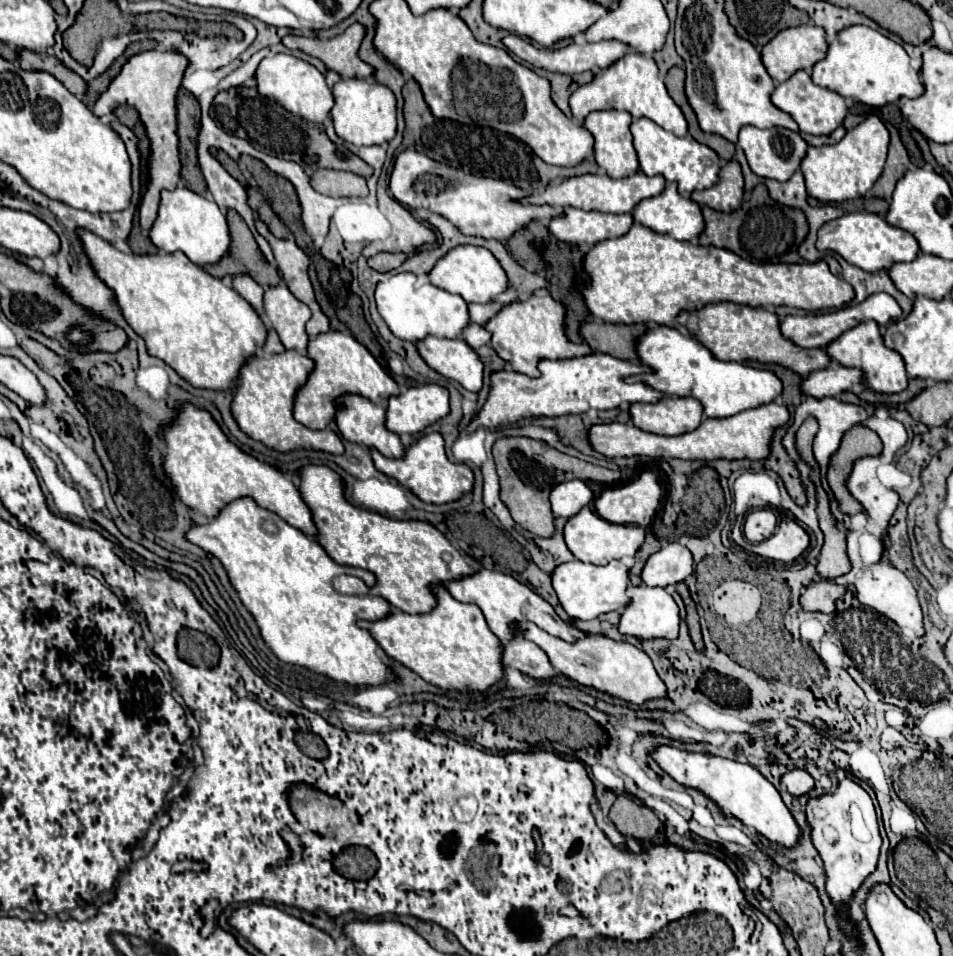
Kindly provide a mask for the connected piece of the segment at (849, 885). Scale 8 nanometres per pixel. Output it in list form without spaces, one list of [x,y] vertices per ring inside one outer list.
[[[844,778],[836,792],[824,794],[822,798],[808,800],[806,806],[806,818],[812,826],[812,842],[816,850],[822,856],[824,870],[826,870],[826,892],[834,904],[840,906],[840,918],[854,924],[850,916],[850,904],[854,900],[854,894],[876,870],[878,852],[880,852],[880,832],[876,822],[876,812],[872,798],[864,788],[860,788],[850,778]]]

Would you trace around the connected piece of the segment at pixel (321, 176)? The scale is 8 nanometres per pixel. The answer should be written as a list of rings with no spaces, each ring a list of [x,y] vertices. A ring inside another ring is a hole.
[[[316,170],[310,174],[310,184],[316,192],[326,196],[366,196],[366,180],[352,172]]]

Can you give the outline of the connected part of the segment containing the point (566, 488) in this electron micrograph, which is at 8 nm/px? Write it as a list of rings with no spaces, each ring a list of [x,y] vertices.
[[[570,480],[550,490],[550,506],[554,516],[574,516],[582,506],[592,500],[592,490],[582,480]]]

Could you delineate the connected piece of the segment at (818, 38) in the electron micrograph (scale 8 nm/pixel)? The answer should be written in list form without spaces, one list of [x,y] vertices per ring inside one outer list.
[[[814,24],[786,28],[760,48],[762,62],[774,82],[788,80],[796,70],[810,70],[826,52],[824,30]]]

